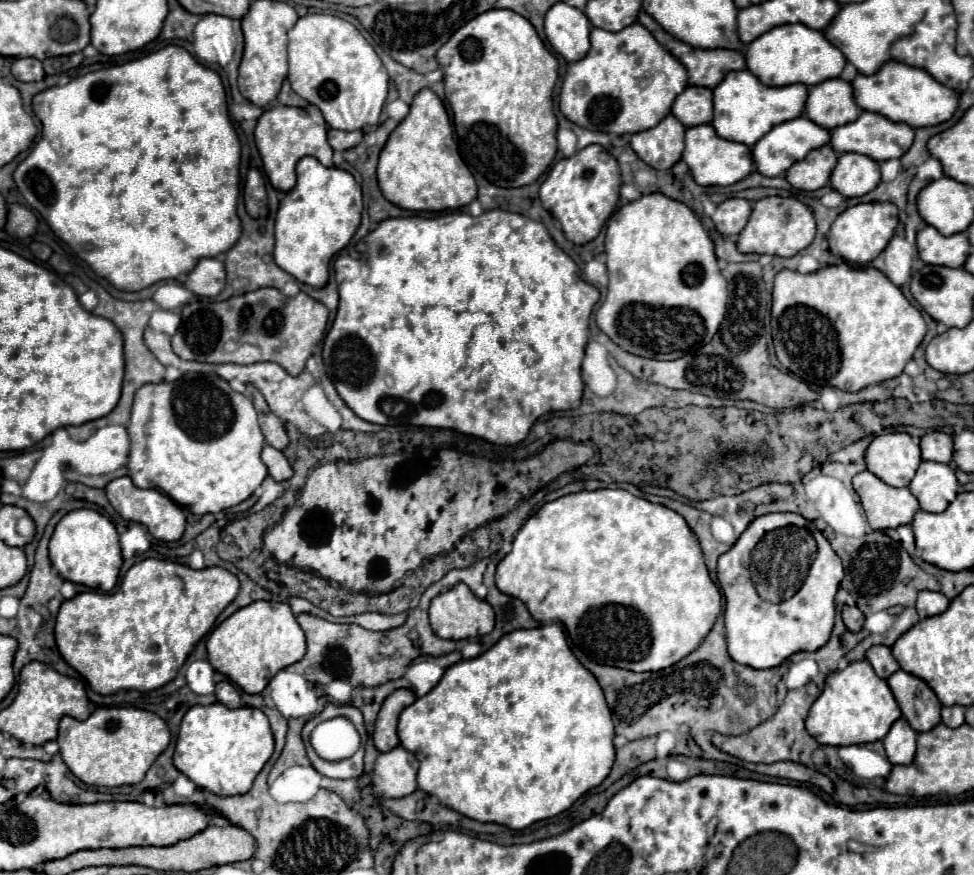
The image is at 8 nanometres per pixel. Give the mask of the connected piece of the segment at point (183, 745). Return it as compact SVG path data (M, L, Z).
M216 702L210 706L192 706L182 718L174 766L202 790L210 790L218 796L240 796L252 788L254 778L272 752L274 736L264 712L248 706L230 710Z

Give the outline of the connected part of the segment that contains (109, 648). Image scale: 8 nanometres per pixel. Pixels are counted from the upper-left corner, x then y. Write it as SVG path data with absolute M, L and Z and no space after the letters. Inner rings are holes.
M148 558L134 564L118 590L110 594L82 592L60 606L56 618L56 644L62 658L84 676L88 686L98 694L114 694L118 690L140 690L150 692L162 688L174 680L176 672L188 658L196 642L206 636L218 614L236 598L238 578L224 568L192 570L188 566Z

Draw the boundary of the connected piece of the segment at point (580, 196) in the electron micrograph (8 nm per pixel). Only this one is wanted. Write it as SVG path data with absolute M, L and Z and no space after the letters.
M592 144L578 150L570 158L558 160L542 182L538 197L542 200L542 206L562 224L562 232L570 242L586 244L600 234L602 226L617 208L620 186L622 180L616 158L602 146Z

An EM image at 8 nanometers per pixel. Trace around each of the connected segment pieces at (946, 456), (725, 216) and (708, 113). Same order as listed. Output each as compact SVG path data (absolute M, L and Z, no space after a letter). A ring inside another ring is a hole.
M928 432L922 436L920 442L922 448L922 460L952 464L952 452L954 452L954 440L946 432Z
M730 198L730 200L724 200L720 206L716 206L716 212L712 214L712 222L720 234L734 236L734 234L740 234L742 228L746 226L750 212L752 212L752 206L748 200Z
M686 86L672 104L672 114L684 126L708 124L712 120L712 90L700 86Z

